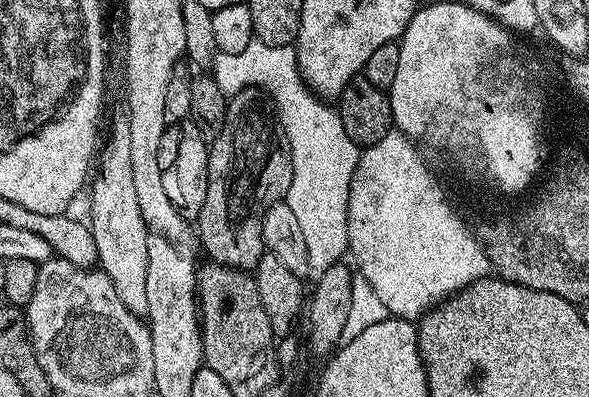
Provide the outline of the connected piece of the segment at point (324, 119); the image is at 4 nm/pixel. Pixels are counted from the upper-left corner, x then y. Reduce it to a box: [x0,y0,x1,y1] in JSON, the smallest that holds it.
[211,37,361,276]

